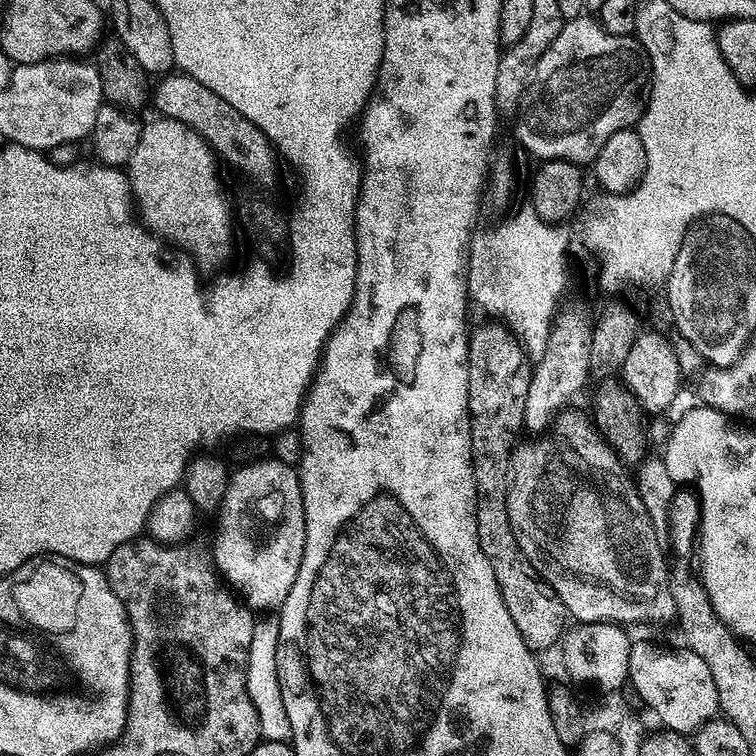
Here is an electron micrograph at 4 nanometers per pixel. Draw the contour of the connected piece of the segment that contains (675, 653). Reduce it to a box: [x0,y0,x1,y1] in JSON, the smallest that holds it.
[628,639,718,734]

